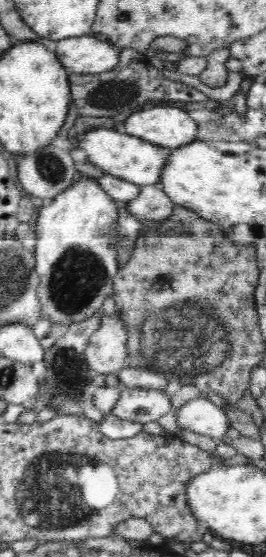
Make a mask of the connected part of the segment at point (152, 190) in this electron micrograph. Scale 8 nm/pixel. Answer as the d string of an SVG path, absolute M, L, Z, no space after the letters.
M160 182L142 185L137 197L127 201L129 214L144 220L166 220L173 213L173 207L174 203L168 195L164 194Z

